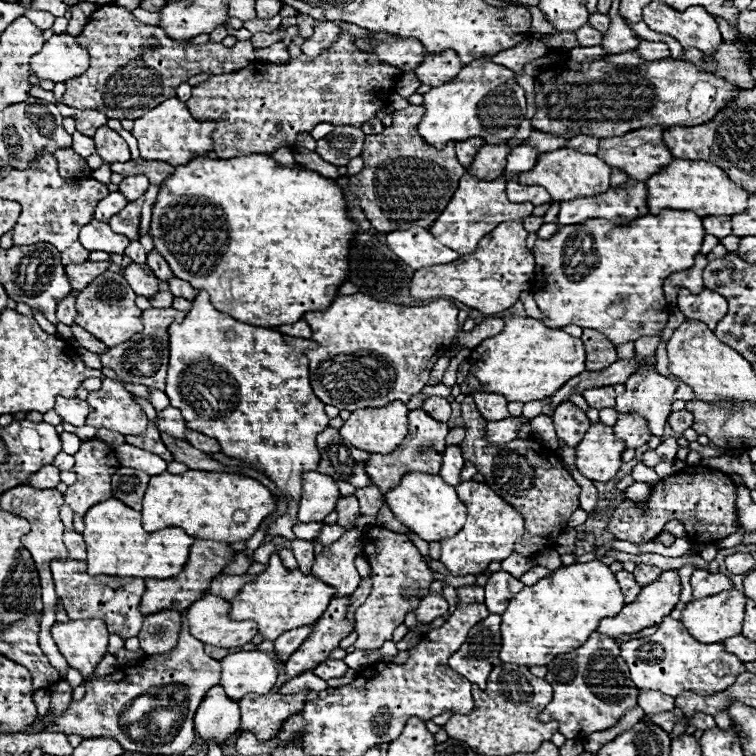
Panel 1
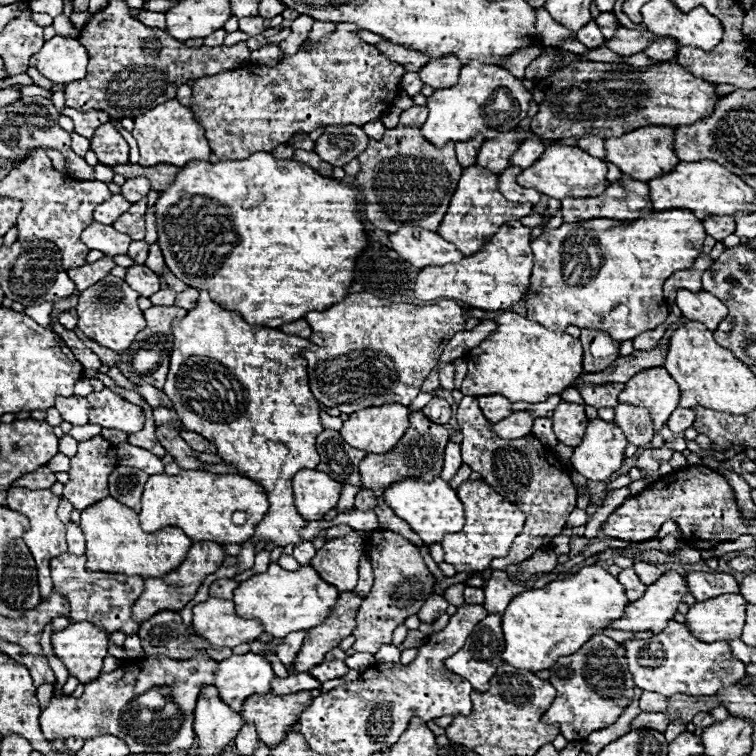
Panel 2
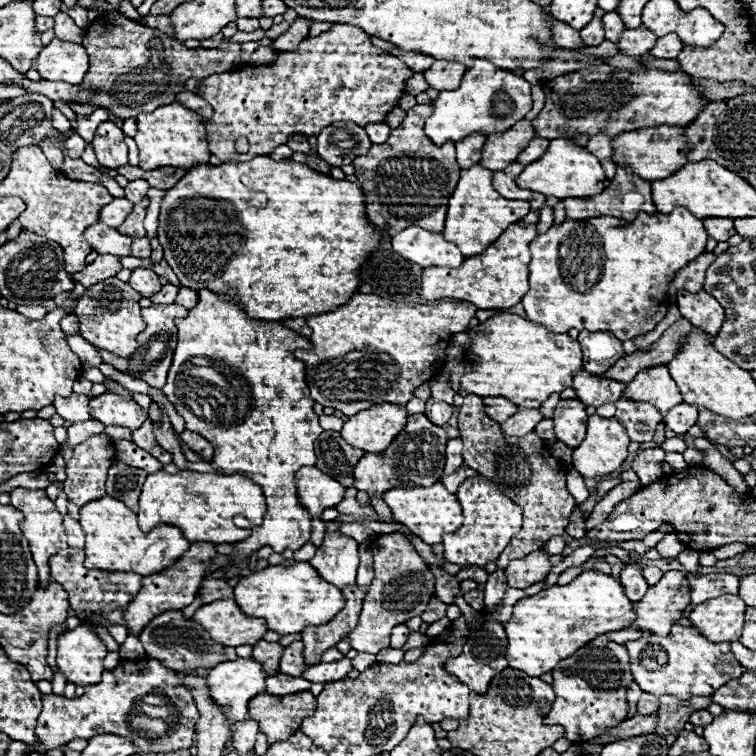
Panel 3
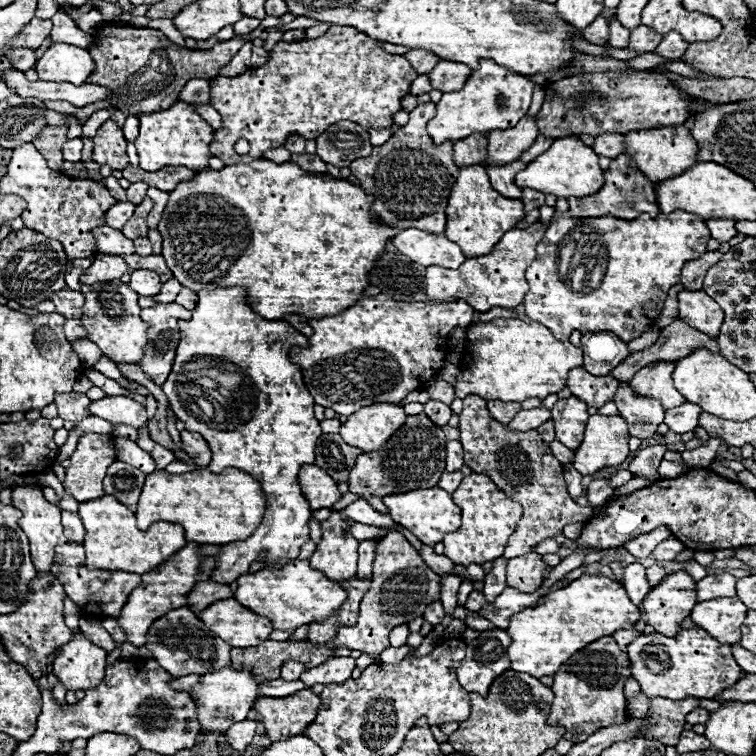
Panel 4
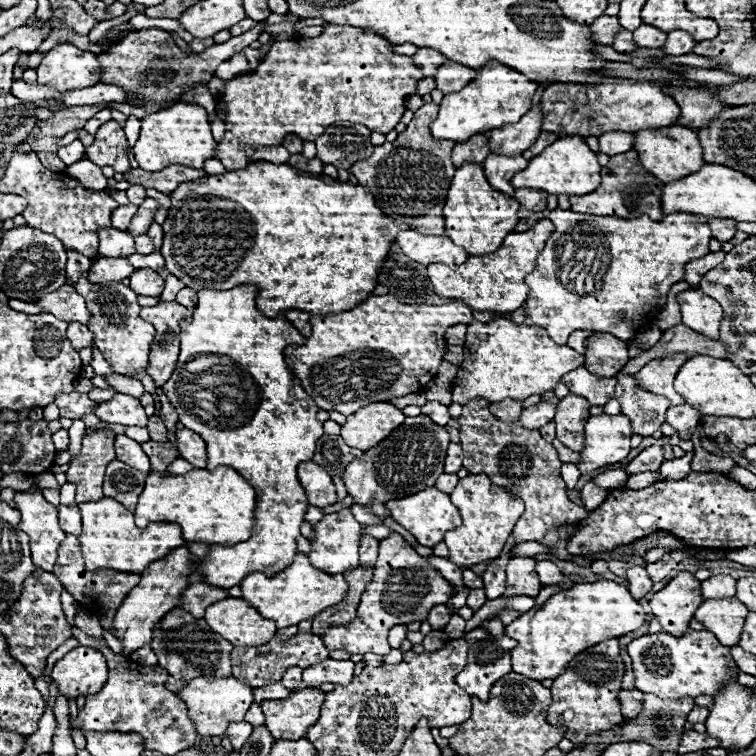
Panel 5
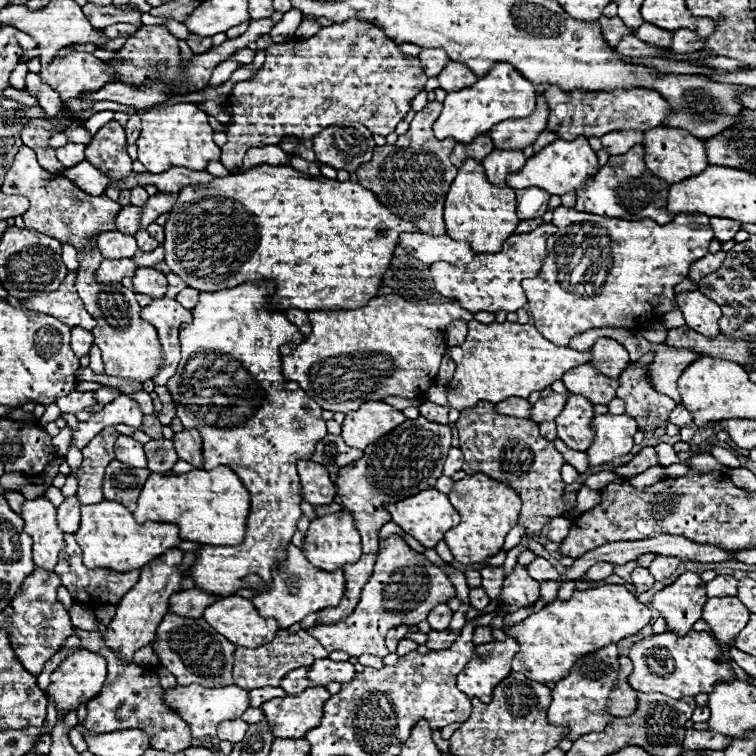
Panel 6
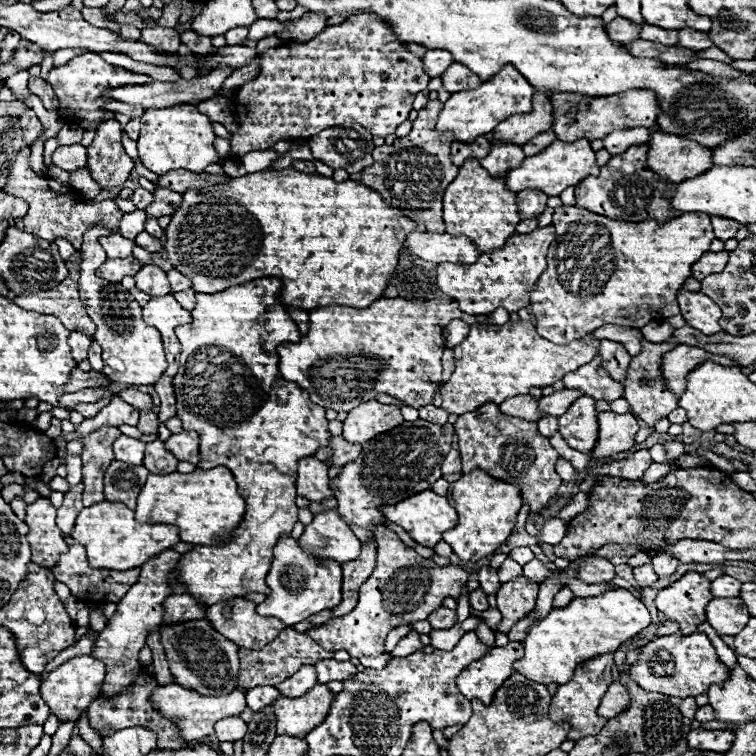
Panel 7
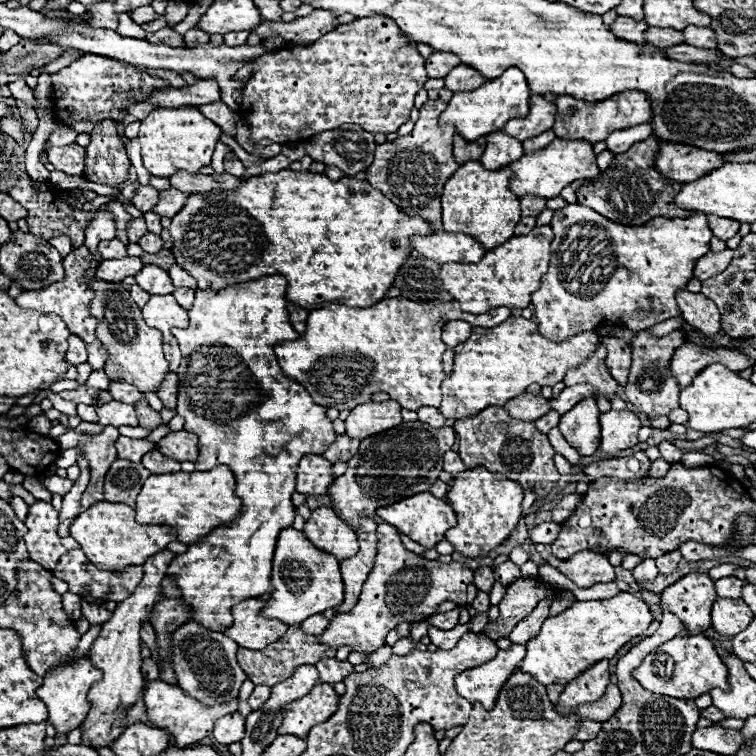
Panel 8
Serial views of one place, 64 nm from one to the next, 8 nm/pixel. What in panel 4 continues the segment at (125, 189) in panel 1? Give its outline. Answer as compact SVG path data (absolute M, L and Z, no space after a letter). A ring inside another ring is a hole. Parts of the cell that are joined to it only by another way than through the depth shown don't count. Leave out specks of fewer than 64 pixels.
M140 182L130 184L130 188L126 190L128 192L128 200L132 204L140 204L140 200L144 200L144 196L146 196L146 190L148 190L148 184L140 184Z

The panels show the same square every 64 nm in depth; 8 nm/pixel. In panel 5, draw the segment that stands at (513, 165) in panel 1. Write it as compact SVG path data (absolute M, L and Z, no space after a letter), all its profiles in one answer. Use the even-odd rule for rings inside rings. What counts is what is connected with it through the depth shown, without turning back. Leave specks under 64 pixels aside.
M540 132L540 136L538 136L538 140L532 144L532 148L528 148L522 156L526 158L526 160L532 160L534 156L538 156L546 146L550 146L552 142L556 140L556 134L550 134L550 132Z

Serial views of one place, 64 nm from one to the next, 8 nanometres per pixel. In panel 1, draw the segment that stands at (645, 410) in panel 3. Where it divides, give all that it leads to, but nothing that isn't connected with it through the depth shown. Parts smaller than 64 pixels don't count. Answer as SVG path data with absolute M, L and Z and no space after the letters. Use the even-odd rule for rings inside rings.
M618 414L618 422L614 426L614 432L616 432L616 438L624 440L626 448L640 448L650 438L648 424L638 414Z

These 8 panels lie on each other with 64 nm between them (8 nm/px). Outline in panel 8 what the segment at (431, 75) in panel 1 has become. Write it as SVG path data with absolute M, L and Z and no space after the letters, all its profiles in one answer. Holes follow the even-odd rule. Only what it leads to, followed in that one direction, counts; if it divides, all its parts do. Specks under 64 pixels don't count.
M458 64L456 68L452 68L452 72L448 72L444 78L446 88L452 92L458 92L460 88L478 88L484 82L486 80L474 68L464 66L464 64Z

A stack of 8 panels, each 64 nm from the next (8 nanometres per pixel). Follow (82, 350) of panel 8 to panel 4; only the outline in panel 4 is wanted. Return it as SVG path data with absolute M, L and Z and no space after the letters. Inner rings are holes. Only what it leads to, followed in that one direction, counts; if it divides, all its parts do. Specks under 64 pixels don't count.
M68 318L68 320L64 322L64 334L66 334L66 338L68 338L70 342L76 340L76 338L86 338L86 330L82 328L80 320L74 320L74 318Z

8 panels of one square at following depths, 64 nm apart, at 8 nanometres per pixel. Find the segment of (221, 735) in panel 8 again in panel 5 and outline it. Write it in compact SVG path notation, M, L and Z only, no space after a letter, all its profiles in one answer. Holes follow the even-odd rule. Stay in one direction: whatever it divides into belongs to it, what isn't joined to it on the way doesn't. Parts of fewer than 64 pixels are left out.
M232 722L232 724L228 726L224 738L228 738L228 740L232 742L232 748L234 748L234 750L240 750L240 748L246 744L248 736L252 734L252 728L254 728L254 726L248 724L248 722Z

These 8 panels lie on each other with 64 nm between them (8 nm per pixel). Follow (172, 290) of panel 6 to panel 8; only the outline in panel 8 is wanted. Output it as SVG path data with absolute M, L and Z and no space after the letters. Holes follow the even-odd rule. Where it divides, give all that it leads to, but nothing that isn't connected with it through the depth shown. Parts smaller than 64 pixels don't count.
M176 264L168 270L168 274L170 274L170 278L172 278L172 282L174 282L176 288L192 288L192 290L198 288L198 286L196 286L196 280L194 280L186 270L178 268Z

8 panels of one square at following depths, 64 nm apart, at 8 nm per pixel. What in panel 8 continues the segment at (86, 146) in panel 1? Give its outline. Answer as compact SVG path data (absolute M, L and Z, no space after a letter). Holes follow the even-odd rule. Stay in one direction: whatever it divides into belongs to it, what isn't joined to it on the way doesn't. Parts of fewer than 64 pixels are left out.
M70 144L70 146L62 146L62 148L54 146L48 150L48 160L52 162L52 166L56 170L66 172L68 176L82 176L84 158L86 158L86 150L78 144Z

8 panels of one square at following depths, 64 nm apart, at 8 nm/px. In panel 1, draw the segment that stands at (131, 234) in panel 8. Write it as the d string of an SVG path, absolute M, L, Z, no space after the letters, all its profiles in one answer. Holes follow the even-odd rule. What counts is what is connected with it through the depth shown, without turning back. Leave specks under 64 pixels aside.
M110 192L104 200L100 200L100 204L96 206L96 220L104 220L108 222L116 212L120 212L120 208L124 208L128 204L128 200L124 200L124 196L120 196L120 192Z

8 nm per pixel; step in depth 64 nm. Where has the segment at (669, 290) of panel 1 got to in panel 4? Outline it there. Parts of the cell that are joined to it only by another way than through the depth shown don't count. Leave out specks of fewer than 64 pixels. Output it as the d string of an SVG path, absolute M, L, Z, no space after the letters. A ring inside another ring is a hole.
M706 252L704 256L700 256L698 260L690 260L684 264L682 274L680 274L680 284L684 288L702 288L704 282L704 272L716 264L722 258L720 252Z

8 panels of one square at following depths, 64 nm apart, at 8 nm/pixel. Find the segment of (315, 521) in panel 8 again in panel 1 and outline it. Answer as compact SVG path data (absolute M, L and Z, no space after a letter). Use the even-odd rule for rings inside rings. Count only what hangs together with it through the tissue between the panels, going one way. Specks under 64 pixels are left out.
M354 528L334 544L326 546L320 556L316 556L312 566L312 576L336 588L334 598L350 596L360 584L360 576L354 568L354 560L358 554L362 554L362 550L364 550L362 532Z

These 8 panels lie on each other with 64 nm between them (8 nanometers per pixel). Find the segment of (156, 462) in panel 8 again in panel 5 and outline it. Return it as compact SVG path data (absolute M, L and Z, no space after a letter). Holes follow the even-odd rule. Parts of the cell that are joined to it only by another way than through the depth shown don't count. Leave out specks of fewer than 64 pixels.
M148 440L142 444L142 448L152 462L152 470L156 470L156 472L164 472L170 466L170 462L174 462L178 458L178 452L170 442L164 444L164 442Z

